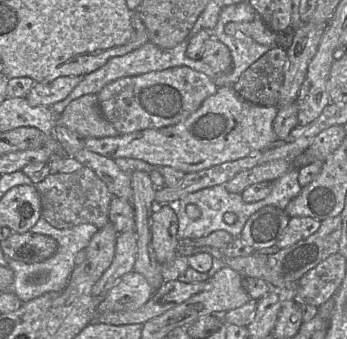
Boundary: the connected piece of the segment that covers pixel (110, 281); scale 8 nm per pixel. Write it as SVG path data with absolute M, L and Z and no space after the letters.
M136 230L118 234L114 259L92 288L92 295L99 301L127 273L134 270L137 256Z

